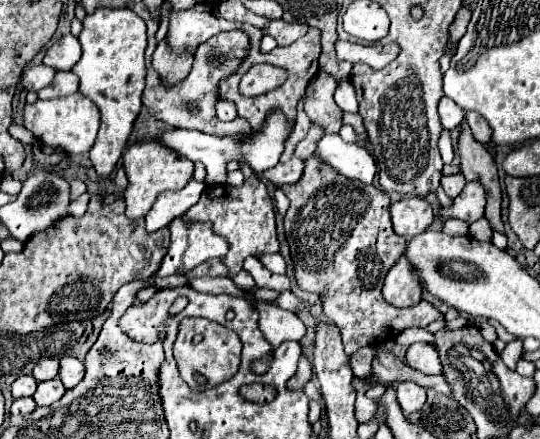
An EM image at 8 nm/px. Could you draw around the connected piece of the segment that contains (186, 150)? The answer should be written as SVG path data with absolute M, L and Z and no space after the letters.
M272 108L262 124L262 130L252 132L252 134L234 134L234 136L212 136L212 134L204 134L204 132L194 132L194 130L172 130L172 132L164 132L162 136L158 136L158 140L164 146L172 146L178 154L186 156L192 162L202 162L206 168L206 180L204 184L214 188L214 186L222 186L226 184L226 164L230 160L236 162L244 162L248 164L254 172L264 172L268 168L274 168L284 152L284 142L286 138L292 134L294 130L294 122L290 122L282 110Z

